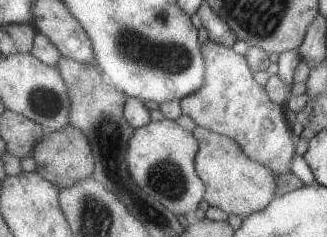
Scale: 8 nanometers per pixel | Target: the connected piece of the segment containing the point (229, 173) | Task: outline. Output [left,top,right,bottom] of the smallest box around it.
[191,126,275,218]

